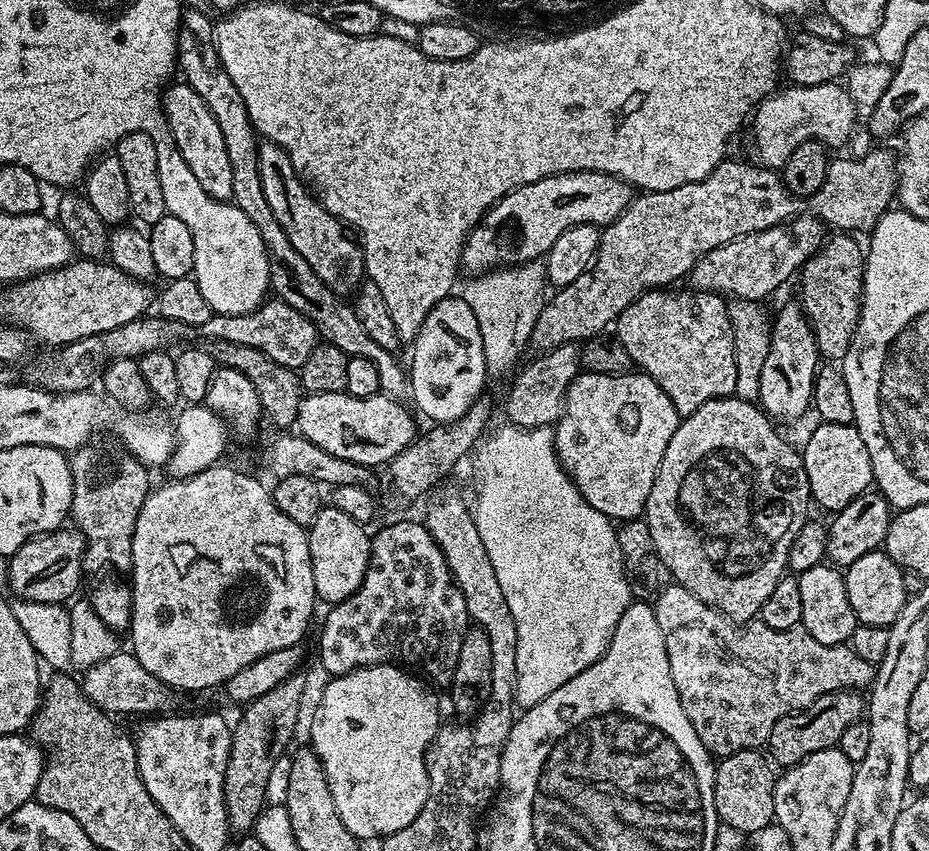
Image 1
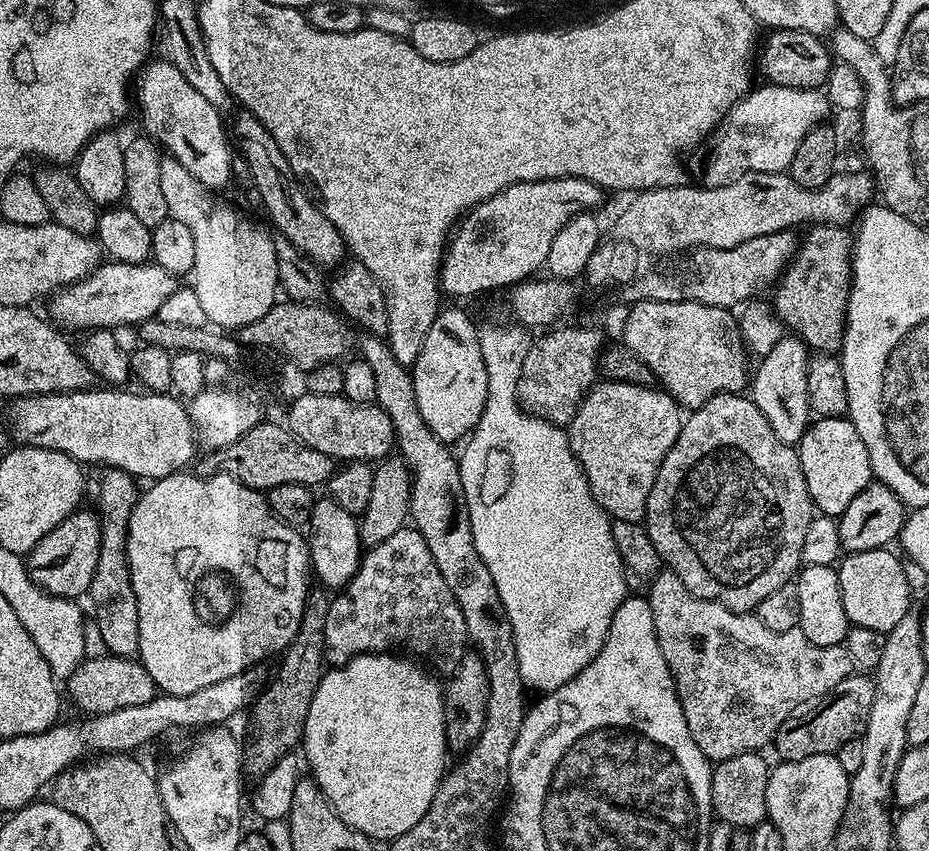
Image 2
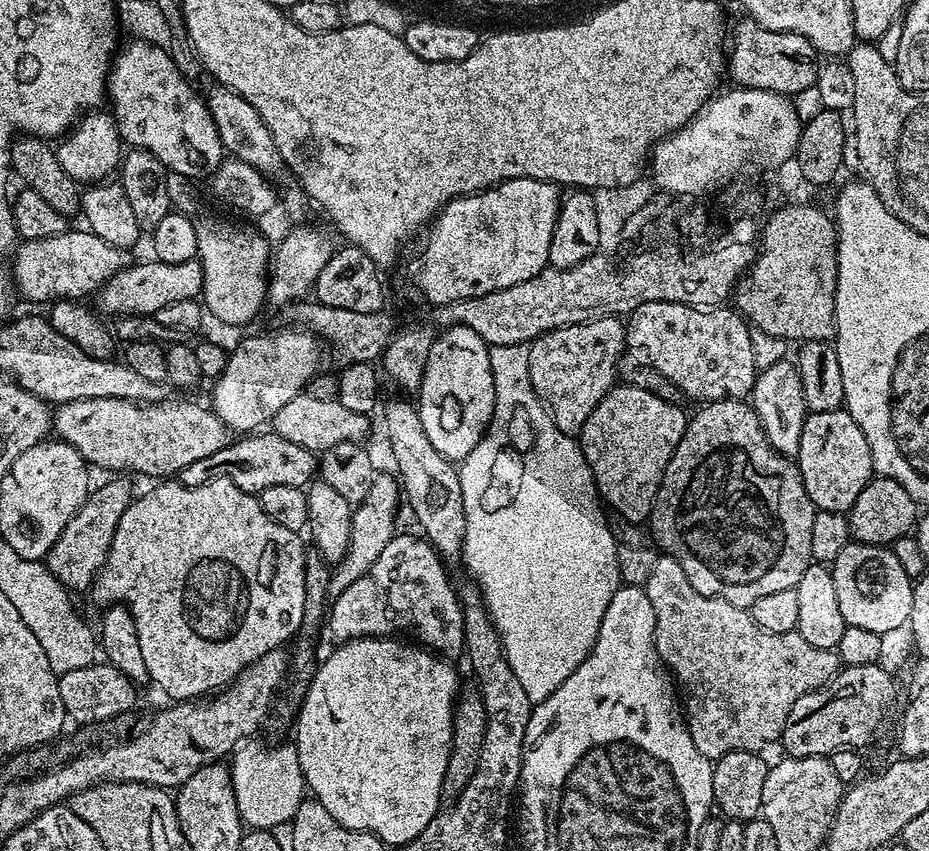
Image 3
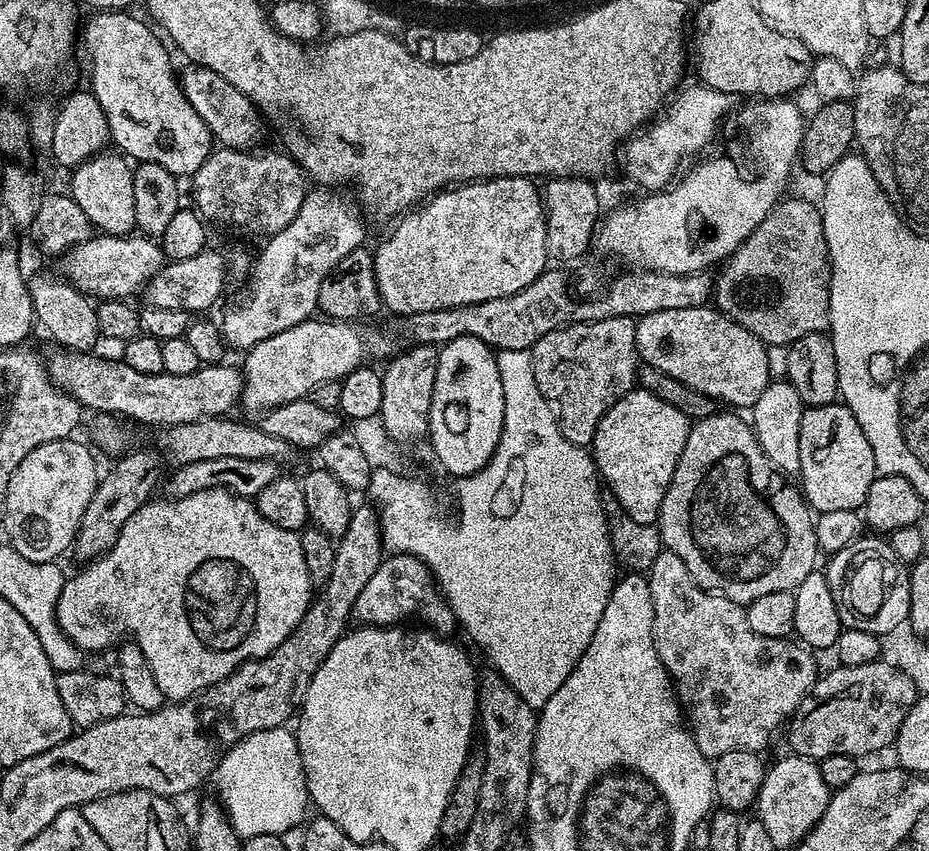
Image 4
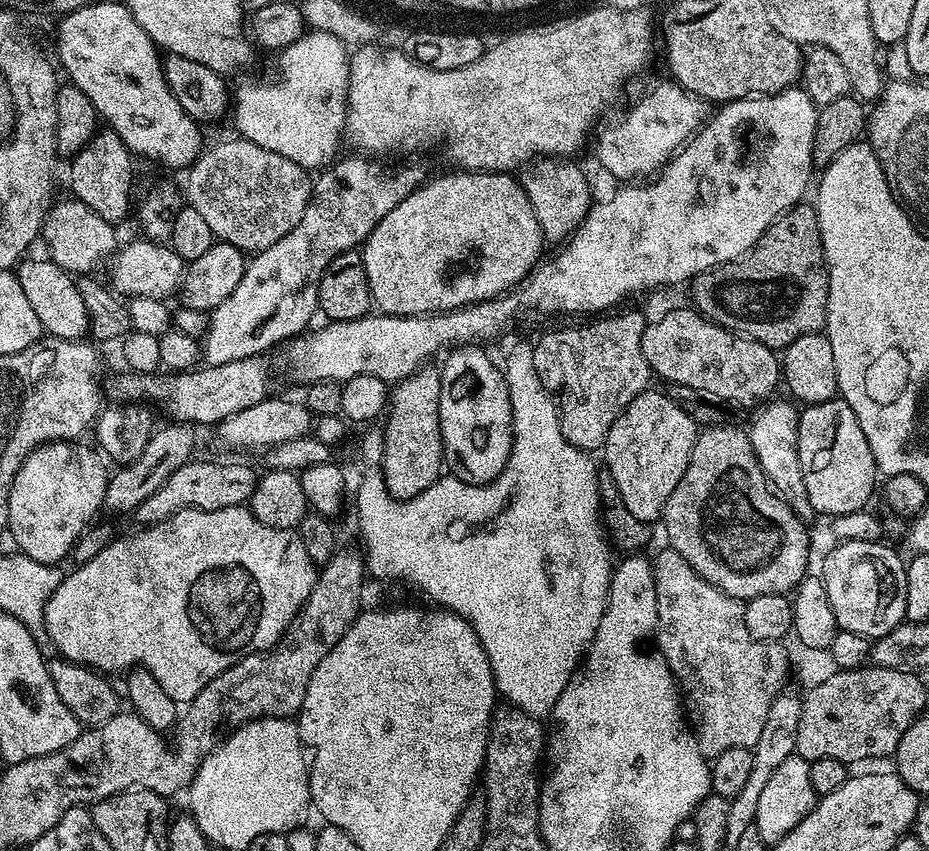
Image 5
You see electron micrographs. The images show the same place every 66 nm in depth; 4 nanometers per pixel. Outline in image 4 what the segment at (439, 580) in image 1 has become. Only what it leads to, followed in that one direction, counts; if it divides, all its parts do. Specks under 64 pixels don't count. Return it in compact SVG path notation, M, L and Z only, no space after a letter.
M392 554L381 560L370 582L362 586L362 594L358 594L354 616L364 626L400 626L415 621L412 619L417 616L421 625L437 634L452 634L458 628L456 615L440 591L434 573L417 556Z

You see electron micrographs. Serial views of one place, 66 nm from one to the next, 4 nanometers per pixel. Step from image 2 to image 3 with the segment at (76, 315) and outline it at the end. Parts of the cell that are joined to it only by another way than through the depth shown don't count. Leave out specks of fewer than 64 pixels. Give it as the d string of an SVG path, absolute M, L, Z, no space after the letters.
M155 258L149 259L149 261L149 264L133 263L104 283L98 293L101 313L113 312L113 317L116 318L155 316L158 310L162 310L162 306L170 306L172 302L194 300L203 293L204 271L199 259L177 264L167 264Z

